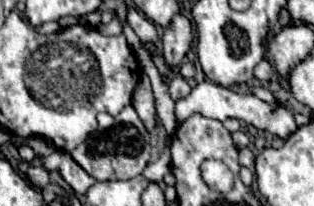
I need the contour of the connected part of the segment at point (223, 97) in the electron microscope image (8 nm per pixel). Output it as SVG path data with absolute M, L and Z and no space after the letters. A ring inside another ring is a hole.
M203 81L197 87L193 87L189 97L183 97L183 99L175 101L175 117L177 117L179 123L185 121L185 117L189 117L193 113L201 113L201 115L205 115L209 119L219 119L219 121L225 121L225 119L233 117L233 119L239 119L239 121L245 121L245 123L257 127L259 131L267 131L271 135L277 135L281 139L287 139L289 135L293 135L297 131L293 111L287 105L281 105L277 101L267 103L267 101L257 99L251 93L237 93L233 89L227 89L227 87L209 83L209 81Z

